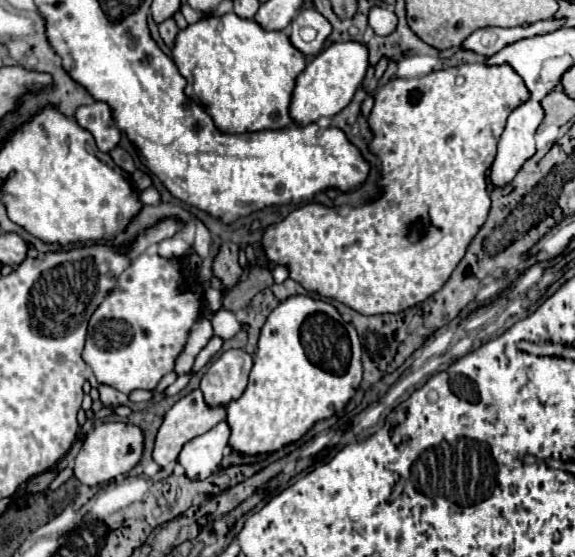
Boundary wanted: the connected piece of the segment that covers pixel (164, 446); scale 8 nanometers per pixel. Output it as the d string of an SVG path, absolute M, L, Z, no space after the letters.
M200 389L193 390L191 394L183 396L183 398L165 414L163 424L161 424L159 432L157 432L155 450L153 450L155 462L157 462L159 466L163 466L163 468L171 466L171 464L177 460L177 454L181 452L181 448L183 448L185 442L189 442L189 440L195 438L195 436L205 434L205 432L211 430L215 424L219 424L221 420L225 420L225 416L227 416L225 406L217 406L217 408L207 406L205 400L203 400L203 394L201 394Z

